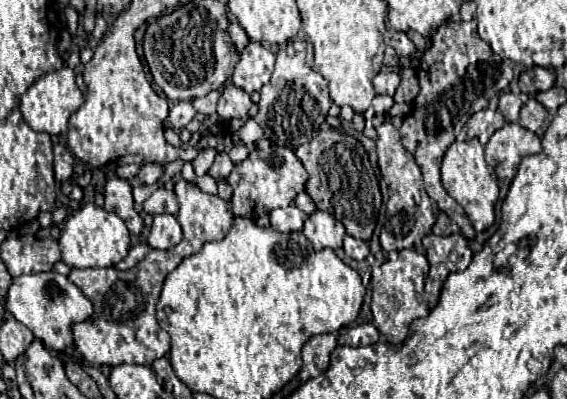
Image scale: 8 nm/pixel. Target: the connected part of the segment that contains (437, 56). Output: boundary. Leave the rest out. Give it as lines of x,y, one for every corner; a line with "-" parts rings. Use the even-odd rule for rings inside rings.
470,20
470,22
446,22
444,26
438,28
436,36
432,38
432,46
428,48
428,52
422,56
420,60
420,68
418,68
418,80
420,80
420,92
414,100
414,110
412,110
412,116
406,116
404,118
404,124
400,128
400,136
402,136
402,144
408,152
412,152
412,156
416,158
416,164
420,166
422,174
424,174
424,188
428,192
428,196
432,200
436,200
438,208
448,214
448,218
452,222
456,222
462,230
462,234
468,238
468,240
474,240
476,232
468,220
468,216
464,214
462,206
448,196
448,192
444,190
442,182
440,182
440,164
442,164
442,158
444,158
444,152
446,148
452,144
454,140
454,126
458,124
464,124
470,116
472,116
472,102
478,100
484,92
488,92
488,100
496,94
496,92
502,92
508,84
510,84
510,78
508,78
508,62
504,66
504,60
500,56
496,56
492,52
492,48
478,36
476,32
476,20

